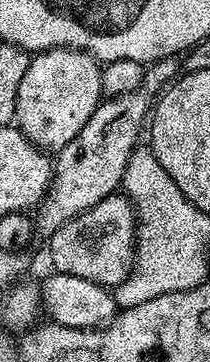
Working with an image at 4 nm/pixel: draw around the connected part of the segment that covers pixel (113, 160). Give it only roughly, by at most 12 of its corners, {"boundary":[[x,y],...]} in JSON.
{"boundary":[[174,57],[106,97],[56,153],[33,218],[48,240],[116,193]]}

